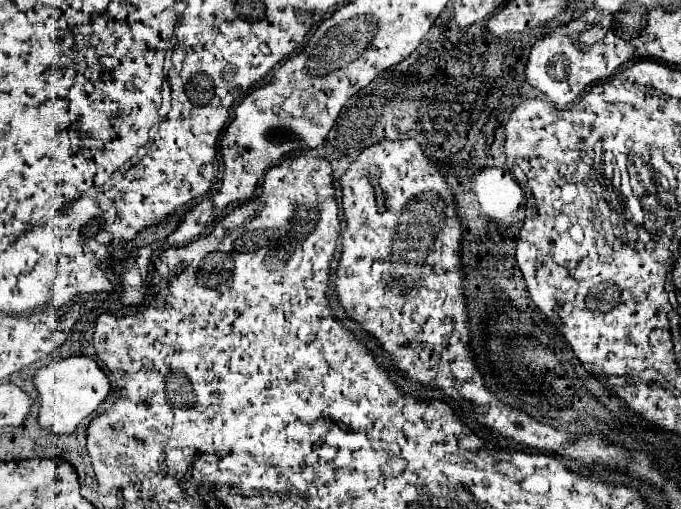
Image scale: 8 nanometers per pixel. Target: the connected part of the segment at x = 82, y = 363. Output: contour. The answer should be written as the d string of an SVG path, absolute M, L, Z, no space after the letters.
M85 355L67 357L37 369L37 373L33 375L33 385L39 391L41 399L39 423L57 435L73 433L77 425L81 425L83 419L89 417L107 399L111 391L107 375L99 369L99 365L93 359Z

